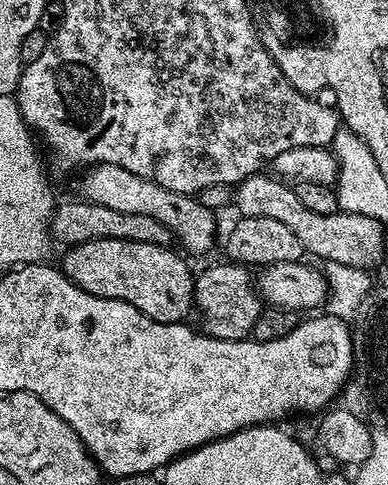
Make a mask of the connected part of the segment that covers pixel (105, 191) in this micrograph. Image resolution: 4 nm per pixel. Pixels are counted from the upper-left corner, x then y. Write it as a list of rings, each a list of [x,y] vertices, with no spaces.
[[[91,165],[84,170],[81,177],[80,196],[91,203],[99,203],[103,207],[112,207],[114,211],[127,211],[131,215],[151,215],[151,219],[159,219],[172,233],[174,238],[181,240],[180,248],[186,254],[205,253],[217,241],[217,221],[214,210],[208,209],[203,203],[197,201],[196,196],[179,191],[171,191],[163,187],[152,177],[146,177],[140,173],[132,173],[118,165]]]

